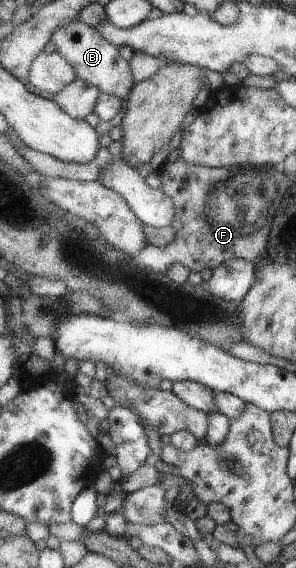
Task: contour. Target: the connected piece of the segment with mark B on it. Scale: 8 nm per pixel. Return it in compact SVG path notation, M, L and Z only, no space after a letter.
M74 21L60 26L50 36L56 51L76 72L76 79L85 80L88 84L99 88L102 92L116 94L124 100L130 96L130 90L136 84L136 75L132 63L124 60L116 46L112 46L95 27L82 21Z

